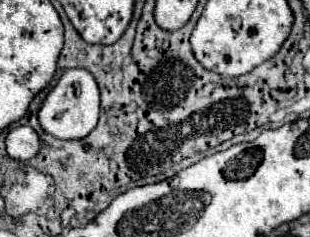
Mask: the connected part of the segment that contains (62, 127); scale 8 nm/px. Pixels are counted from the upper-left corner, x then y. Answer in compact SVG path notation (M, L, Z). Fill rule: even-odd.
M66 69L58 85L46 95L38 121L44 131L58 139L84 139L98 123L100 115L100 91L98 83L86 69Z

